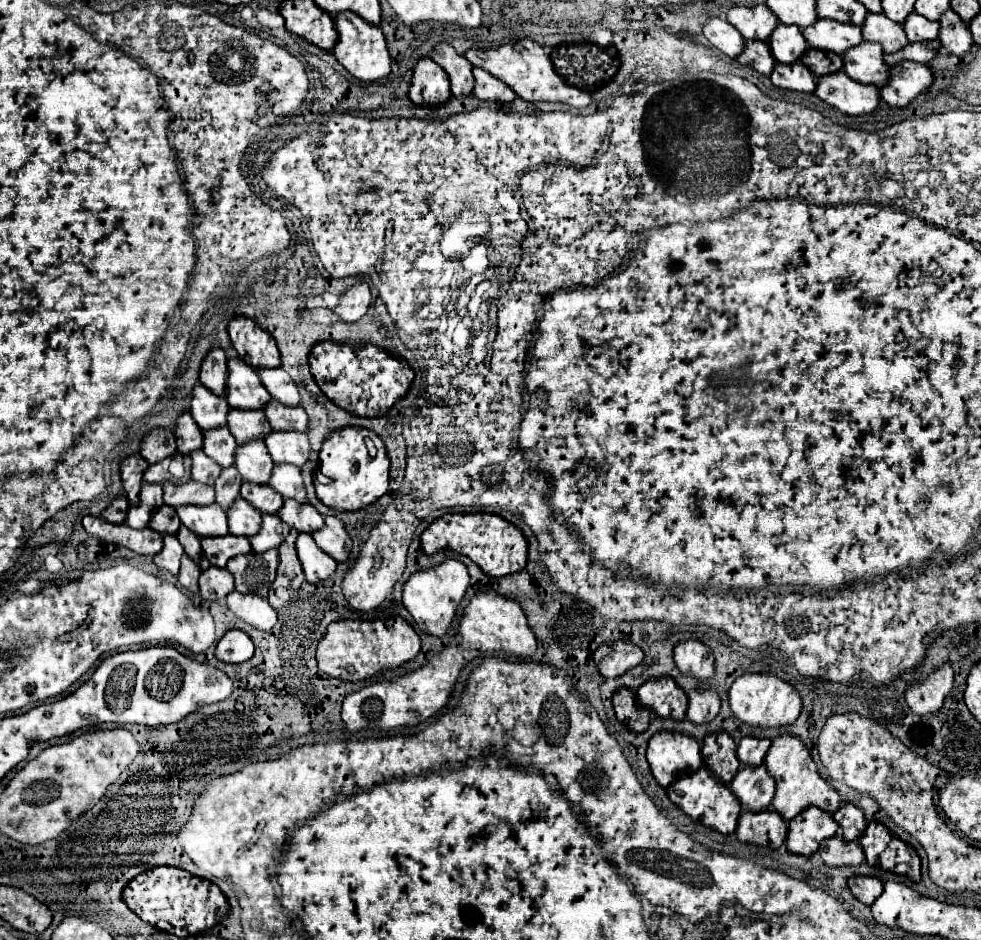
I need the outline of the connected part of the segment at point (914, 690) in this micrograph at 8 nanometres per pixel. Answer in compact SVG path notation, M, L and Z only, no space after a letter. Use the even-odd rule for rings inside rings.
M950 664L940 666L922 684L914 684L906 690L908 706L918 716L934 716L942 710L944 698L952 690L952 668Z

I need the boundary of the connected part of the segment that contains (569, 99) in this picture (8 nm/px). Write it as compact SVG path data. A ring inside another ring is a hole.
M522 40L514 46L506 44L506 46L500 46L494 50L468 50L466 58L474 66L484 68L492 76L496 76L498 80L508 84L516 92L516 96L520 96L526 102L562 102L562 104L568 104L572 108L588 108L594 102L592 94L582 92L576 86L566 84L554 68L552 50L540 46L532 40Z

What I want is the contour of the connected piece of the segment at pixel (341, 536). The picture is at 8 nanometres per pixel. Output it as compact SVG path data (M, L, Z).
M326 516L324 528L318 530L316 536L312 536L320 550L324 550L328 556L332 556L336 562L346 562L350 558L352 540L344 528L344 524L338 518Z

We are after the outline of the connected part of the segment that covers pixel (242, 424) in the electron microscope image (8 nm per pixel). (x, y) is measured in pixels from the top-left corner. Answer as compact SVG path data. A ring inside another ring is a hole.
M230 410L228 430L240 446L250 440L264 440L272 432L264 410Z

